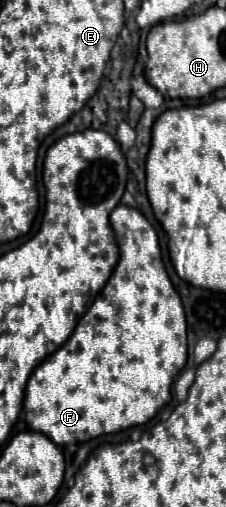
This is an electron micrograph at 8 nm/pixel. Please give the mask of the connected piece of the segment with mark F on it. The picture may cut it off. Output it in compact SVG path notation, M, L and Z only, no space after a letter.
M117 205L109 219L121 251L119 263L93 305L79 319L71 337L31 373L25 389L27 423L31 429L47 433L57 445L83 443L105 433L117 433L129 425L143 425L169 403L173 381L187 361L185 311L167 277L153 225L139 209L127 205Z

